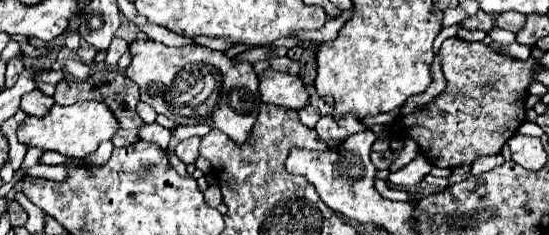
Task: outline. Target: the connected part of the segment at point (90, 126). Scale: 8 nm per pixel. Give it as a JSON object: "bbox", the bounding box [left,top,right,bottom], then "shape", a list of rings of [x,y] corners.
{"bbox":[17,101,117,159],"shape":[[[83,101],[75,105],[53,105],[45,117],[25,117],[23,125],[17,127],[17,139],[25,147],[37,147],[41,151],[57,151],[75,159],[85,159],[91,155],[99,143],[109,141],[117,131],[117,121],[109,107],[99,101]]]}

